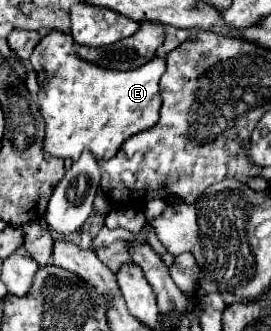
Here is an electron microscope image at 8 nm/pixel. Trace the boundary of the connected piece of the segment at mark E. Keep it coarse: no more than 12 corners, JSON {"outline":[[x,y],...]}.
{"outline":[[49,31],[39,75],[45,153],[109,159],[157,123],[165,59],[81,61]]}

